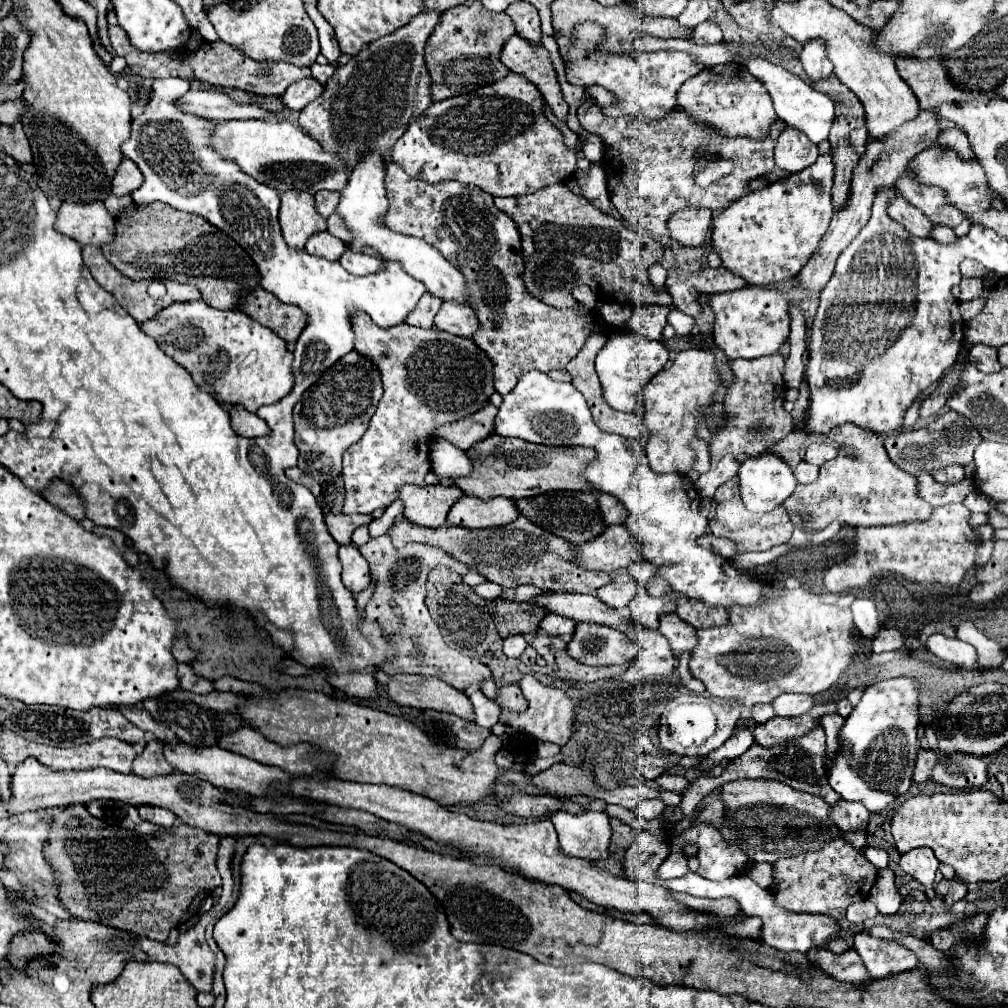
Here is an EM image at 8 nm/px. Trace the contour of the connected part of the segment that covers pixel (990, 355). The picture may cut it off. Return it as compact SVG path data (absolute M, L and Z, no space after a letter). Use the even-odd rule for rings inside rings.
M976 344L970 348L968 360L984 374L992 374L992 372L1000 372L1002 366L996 358L996 348L992 346L984 346L984 344Z

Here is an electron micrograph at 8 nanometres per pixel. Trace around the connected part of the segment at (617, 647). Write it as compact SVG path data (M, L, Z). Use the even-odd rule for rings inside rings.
M580 622L568 644L568 654L586 666L612 666L630 664L638 648L626 634L610 626Z

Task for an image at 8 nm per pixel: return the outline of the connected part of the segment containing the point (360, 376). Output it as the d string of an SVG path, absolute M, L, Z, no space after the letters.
M356 350L348 352L334 366L330 366L318 382L314 382L294 408L296 446L300 450L298 468L312 476L316 482L328 482L342 472L342 454L348 446L356 444L382 398L380 370L372 360L360 356Z

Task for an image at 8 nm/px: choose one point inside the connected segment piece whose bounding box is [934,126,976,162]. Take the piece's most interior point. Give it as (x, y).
(955, 138)

